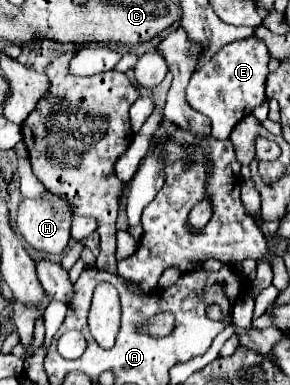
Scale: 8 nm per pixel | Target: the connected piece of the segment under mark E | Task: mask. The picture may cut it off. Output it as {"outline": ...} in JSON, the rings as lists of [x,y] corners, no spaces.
{"outline":[[[250,36],[224,46],[208,64],[204,64],[204,68],[192,74],[190,84],[186,88],[186,100],[194,110],[210,118],[212,136],[216,136],[218,140],[226,140],[232,128],[244,116],[248,116],[256,106],[268,100],[266,96],[266,78],[270,72],[268,62],[270,56],[266,44]]]}

